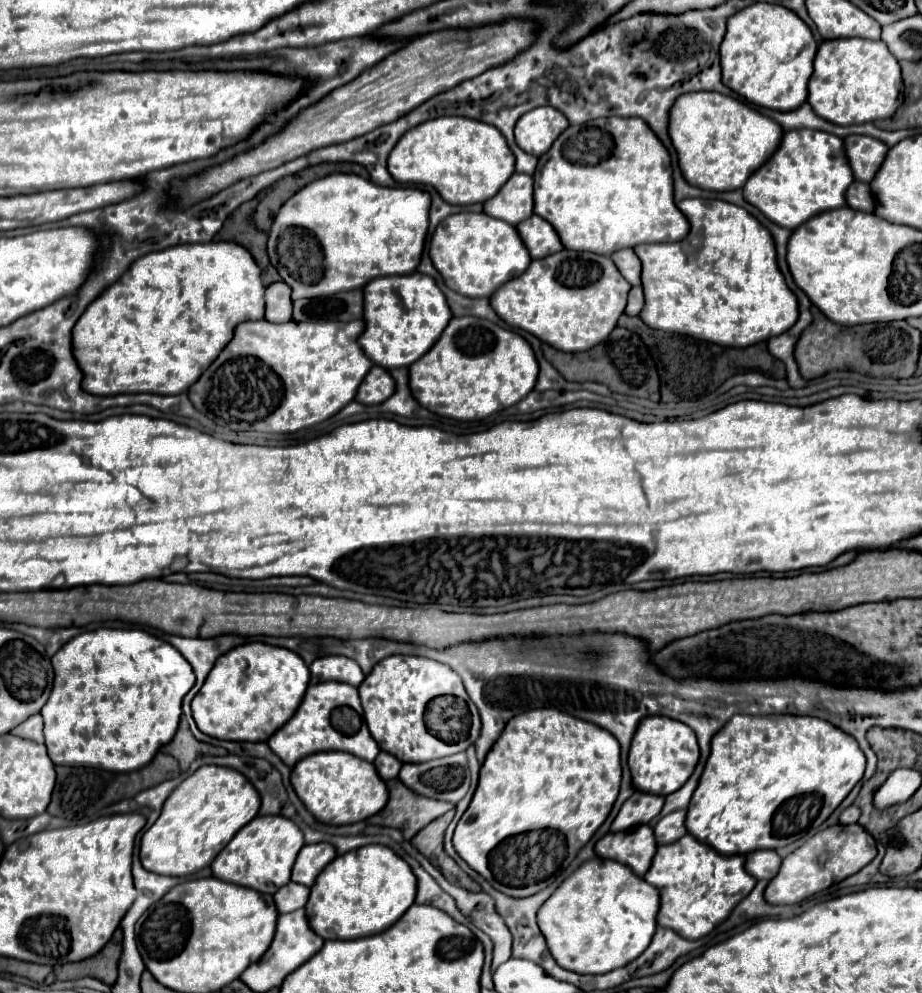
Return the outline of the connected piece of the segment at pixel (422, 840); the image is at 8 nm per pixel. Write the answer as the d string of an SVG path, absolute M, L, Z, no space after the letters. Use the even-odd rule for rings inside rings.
M449 810L447 814L443 814L443 818L437 818L435 822L427 824L419 834L413 836L413 846L423 852L427 858L431 858L431 862L435 862L435 866L439 866L439 870L443 872L445 878L451 878L451 882L455 882L457 886L463 886L471 892L479 892L481 886L469 878L469 874L465 874L459 864L445 852L443 848L443 834L449 826L449 822L453 820L455 810Z

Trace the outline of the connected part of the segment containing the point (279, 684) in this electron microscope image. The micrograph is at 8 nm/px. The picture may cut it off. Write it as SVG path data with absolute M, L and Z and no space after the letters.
M247 642L221 655L203 690L191 702L197 728L219 740L265 742L299 708L310 684L307 664L291 650L265 642Z

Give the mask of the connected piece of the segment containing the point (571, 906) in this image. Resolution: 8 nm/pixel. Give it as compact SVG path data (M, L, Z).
M615 860L583 862L539 908L537 922L555 962L579 974L607 974L641 956L653 940L659 914L659 890Z

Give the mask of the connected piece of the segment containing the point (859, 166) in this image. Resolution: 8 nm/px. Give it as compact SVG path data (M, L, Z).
M847 136L845 138L845 152L849 158L849 164L853 168L853 176L859 182L871 182L881 168L887 146L871 136Z

